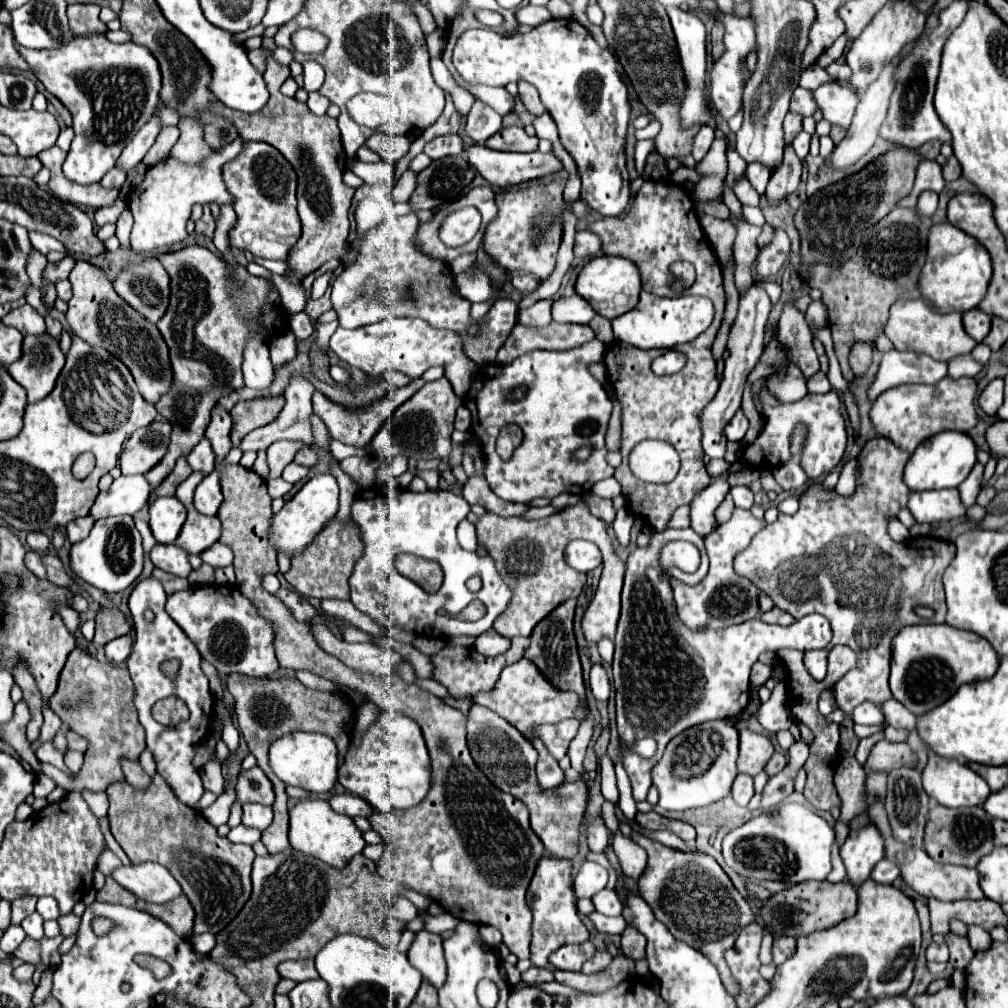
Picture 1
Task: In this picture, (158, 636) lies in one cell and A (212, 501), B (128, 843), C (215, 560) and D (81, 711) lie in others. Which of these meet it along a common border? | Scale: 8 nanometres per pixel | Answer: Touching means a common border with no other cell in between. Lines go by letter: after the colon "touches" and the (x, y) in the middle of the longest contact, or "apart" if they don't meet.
A: apart
B: touches (174, 792)
C: apart
D: touches (135, 706)

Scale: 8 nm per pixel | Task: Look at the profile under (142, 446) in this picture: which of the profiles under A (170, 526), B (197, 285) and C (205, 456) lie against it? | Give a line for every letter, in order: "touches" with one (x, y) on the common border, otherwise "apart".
A: apart
B: touches (167, 446)
C: apart

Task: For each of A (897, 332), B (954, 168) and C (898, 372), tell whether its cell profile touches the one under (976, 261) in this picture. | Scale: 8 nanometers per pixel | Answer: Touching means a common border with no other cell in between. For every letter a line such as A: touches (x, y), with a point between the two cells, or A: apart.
A: touches (936, 311)
B: apart
C: apart

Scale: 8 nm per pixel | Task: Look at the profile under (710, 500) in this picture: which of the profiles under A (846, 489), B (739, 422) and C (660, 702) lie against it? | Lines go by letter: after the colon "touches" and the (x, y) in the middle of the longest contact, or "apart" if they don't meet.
A: apart
B: apart
C: touches (696, 532)

